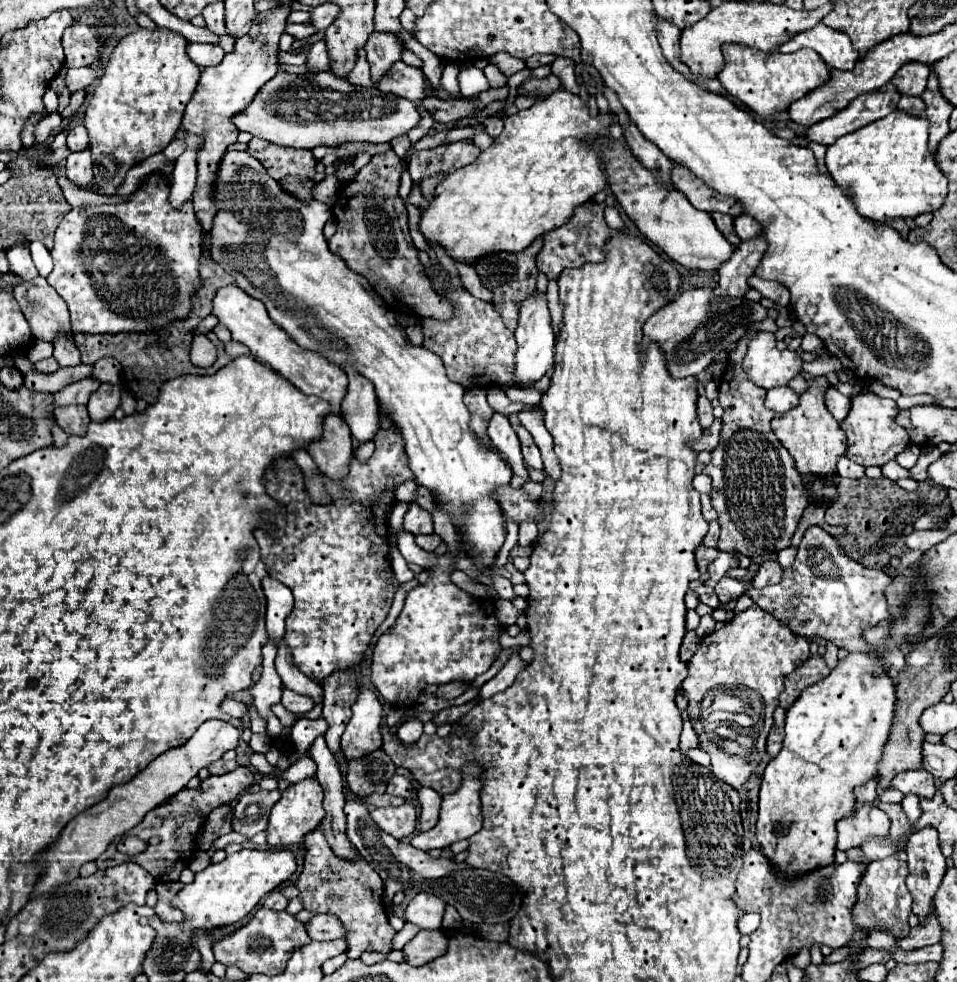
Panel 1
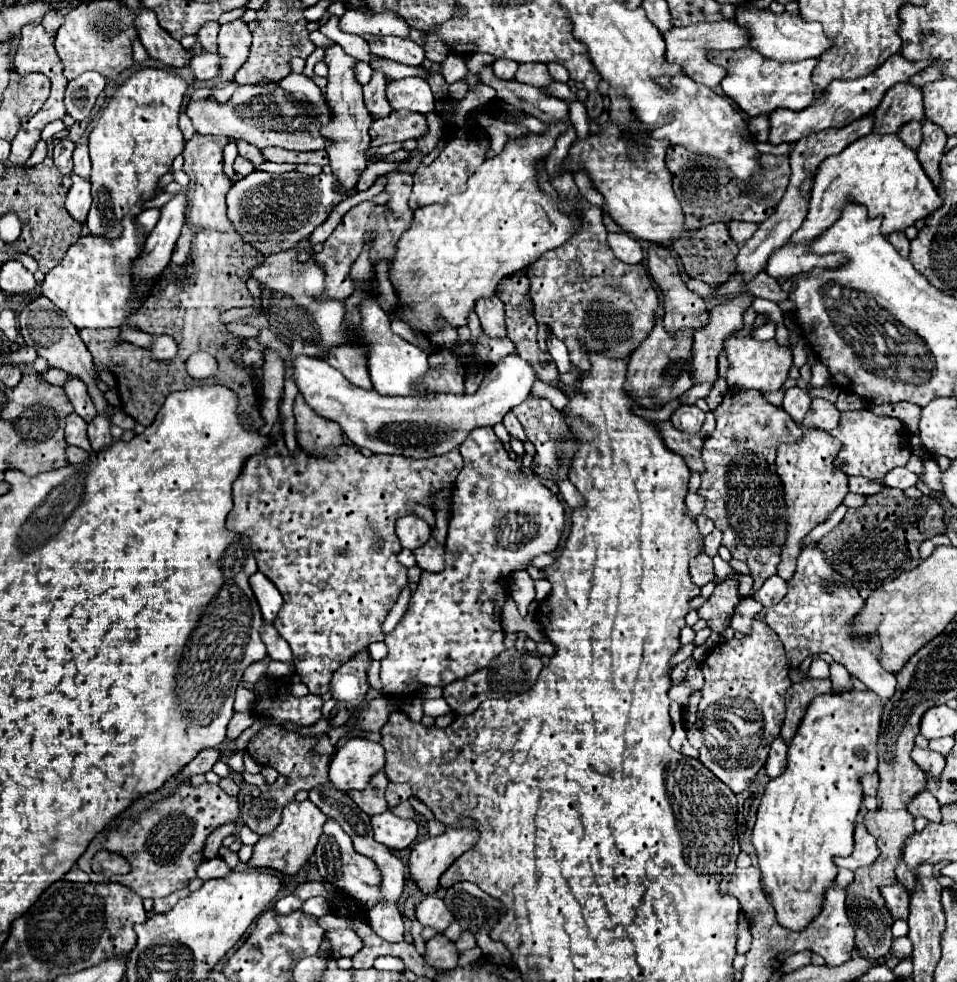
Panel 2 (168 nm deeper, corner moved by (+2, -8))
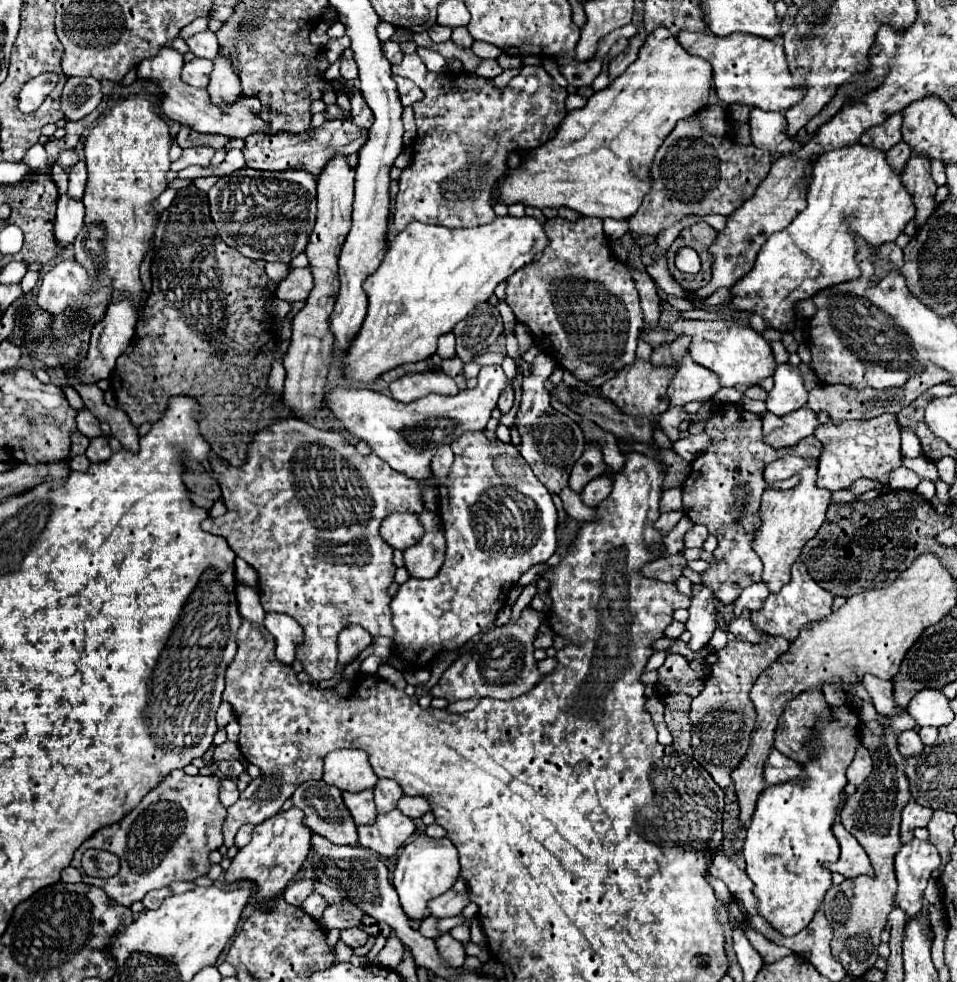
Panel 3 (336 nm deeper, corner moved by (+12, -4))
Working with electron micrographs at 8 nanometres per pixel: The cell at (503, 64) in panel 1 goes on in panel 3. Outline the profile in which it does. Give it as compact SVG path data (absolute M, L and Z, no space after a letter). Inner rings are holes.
M484 59L484 61L480 63L480 67L478 67L476 73L478 73L480 77L484 77L484 79L494 79L496 75L502 73L502 67L498 65L496 59Z

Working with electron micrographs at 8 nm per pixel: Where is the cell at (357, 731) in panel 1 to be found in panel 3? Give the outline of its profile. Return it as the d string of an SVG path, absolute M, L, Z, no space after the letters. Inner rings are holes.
M340 749L324 757L324 781L340 791L358 793L374 787L378 777L370 767L370 757L362 749Z

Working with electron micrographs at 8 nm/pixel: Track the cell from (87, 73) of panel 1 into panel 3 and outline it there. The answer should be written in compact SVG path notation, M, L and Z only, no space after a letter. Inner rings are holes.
M68 77L60 97L64 117L68 121L80 121L98 107L100 99L100 83L94 77Z

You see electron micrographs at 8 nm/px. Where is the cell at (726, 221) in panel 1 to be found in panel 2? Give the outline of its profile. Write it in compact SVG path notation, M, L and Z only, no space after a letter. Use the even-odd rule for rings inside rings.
M712 223L692 231L688 237L676 241L674 251L682 261L686 275L692 279L702 279L708 285L722 285L736 271L738 245L732 241L728 227L724 223Z

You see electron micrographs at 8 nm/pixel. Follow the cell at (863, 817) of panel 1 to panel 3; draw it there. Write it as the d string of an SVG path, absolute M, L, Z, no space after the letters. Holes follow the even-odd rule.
M834 823L832 831L840 843L842 853L836 863L828 863L828 869L842 873L846 879L856 875L872 875L870 859L862 849L862 845L856 841L856 837L848 829L844 829L842 823Z

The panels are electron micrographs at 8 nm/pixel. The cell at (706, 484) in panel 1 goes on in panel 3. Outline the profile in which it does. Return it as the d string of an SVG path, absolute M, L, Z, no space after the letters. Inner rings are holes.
M678 509L678 511L666 511L666 513L662 513L662 517L658 517L656 525L658 525L658 529L662 529L662 533L666 535L682 517L684 517L684 511L682 511L682 509Z

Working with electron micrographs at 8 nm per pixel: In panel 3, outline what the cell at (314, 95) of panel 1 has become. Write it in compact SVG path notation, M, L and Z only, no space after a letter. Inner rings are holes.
M166 45L160 47L154 57L144 59L138 65L138 77L152 79L152 81L160 83L162 93L164 93L164 101L162 101L164 115L168 115L170 119L174 119L182 125L196 129L198 133L220 133L220 135L226 135L232 139L236 139L236 137L244 139L244 137L254 135L254 133L264 133L270 127L268 121L264 121L260 115L252 113L254 109L260 109L256 105L258 99L240 95L238 101L234 101L232 105L214 105L206 89L194 89L182 81L182 77L180 77L182 65L184 65L184 55L172 47L166 47Z

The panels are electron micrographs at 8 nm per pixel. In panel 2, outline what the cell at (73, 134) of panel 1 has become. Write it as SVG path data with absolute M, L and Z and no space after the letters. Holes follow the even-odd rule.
M76 145L74 149L74 173L88 179L90 177L90 157L86 145Z

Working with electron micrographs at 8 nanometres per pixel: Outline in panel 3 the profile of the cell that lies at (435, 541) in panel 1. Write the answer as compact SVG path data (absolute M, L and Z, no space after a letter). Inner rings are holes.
M432 511L420 513L420 523L424 527L422 539L404 551L404 561L410 577L430 579L438 573L444 563L446 541L440 525L440 517Z

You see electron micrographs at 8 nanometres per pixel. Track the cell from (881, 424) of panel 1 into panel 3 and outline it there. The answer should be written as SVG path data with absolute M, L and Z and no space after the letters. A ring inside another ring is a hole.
M882 413L880 417L868 421L840 421L840 423L828 421L824 425L818 425L814 437L824 447L820 455L816 485L830 491L846 489L860 477L870 477L888 483L890 471L902 465L900 427L896 415L892 413Z

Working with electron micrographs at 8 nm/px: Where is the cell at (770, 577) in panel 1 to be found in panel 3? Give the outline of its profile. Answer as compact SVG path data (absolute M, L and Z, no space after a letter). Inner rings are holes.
M758 581L758 583L746 587L734 603L734 615L742 613L742 609L750 609L750 611L760 609L768 595L770 595L770 591L768 591L768 585L764 581Z

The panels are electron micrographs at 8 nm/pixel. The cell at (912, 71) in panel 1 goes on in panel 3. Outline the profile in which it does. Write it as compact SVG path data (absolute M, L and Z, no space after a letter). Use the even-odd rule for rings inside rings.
M892 113L886 117L884 123L874 125L870 129L864 131L864 135L860 137L860 141L864 145L874 145L882 151L888 151L892 145L896 145L902 139L902 113Z

